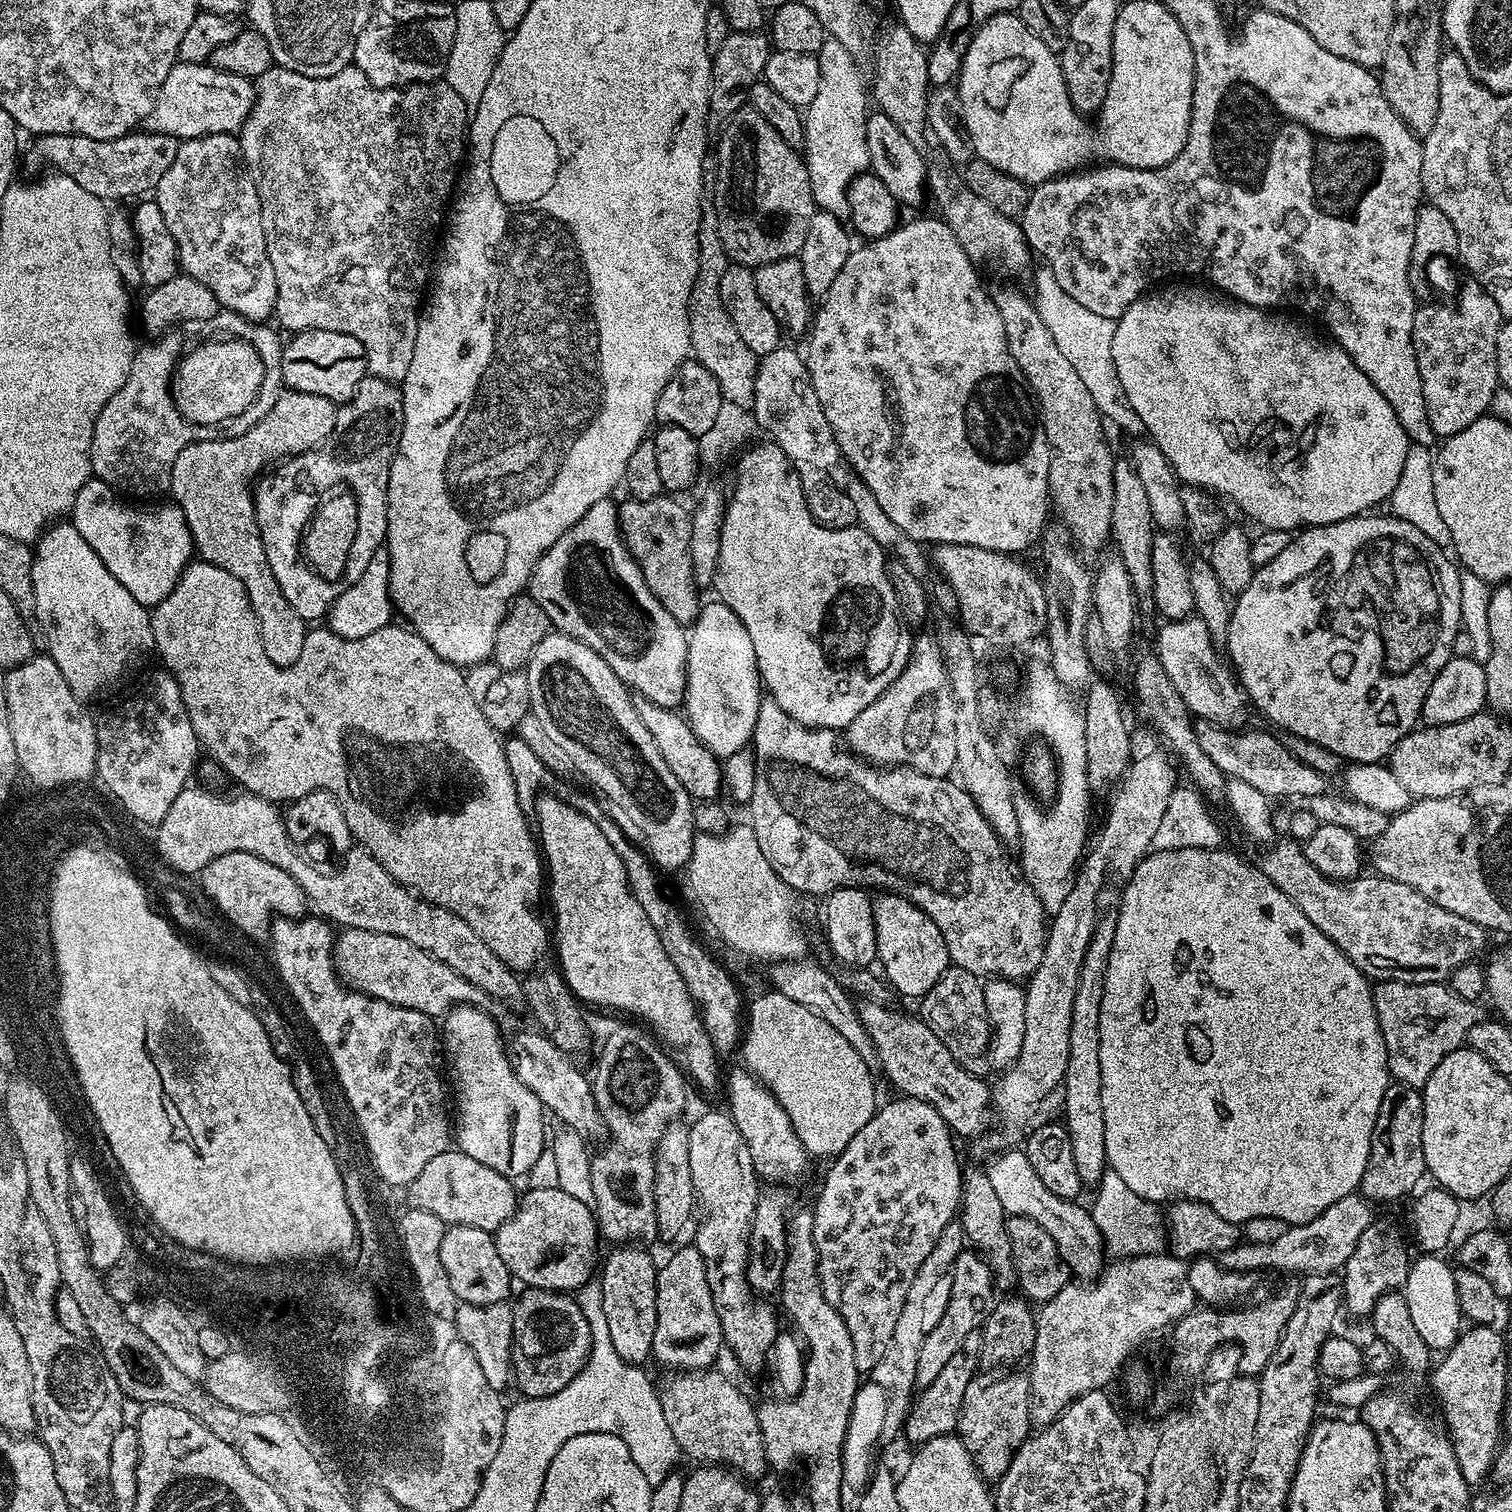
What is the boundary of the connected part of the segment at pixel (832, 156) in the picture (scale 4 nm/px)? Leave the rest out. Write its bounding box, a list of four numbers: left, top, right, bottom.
[802,38,870,218]

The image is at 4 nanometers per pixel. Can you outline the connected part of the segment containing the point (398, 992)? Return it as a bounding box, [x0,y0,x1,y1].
[332,929,490,1018]

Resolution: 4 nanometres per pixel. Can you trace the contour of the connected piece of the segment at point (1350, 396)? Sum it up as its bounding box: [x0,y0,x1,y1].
[1112,287,1410,530]

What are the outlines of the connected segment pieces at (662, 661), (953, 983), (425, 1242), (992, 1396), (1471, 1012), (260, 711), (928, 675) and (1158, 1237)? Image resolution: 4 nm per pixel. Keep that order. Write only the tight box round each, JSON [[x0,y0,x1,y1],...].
[[527,499,688,709],[918,966,992,1077],[398,1207,458,1321],[958,1370,1033,1482],[1372,980,1486,1089],[150,558,550,974],[846,636,957,777],[1090,1170,1166,1257]]

